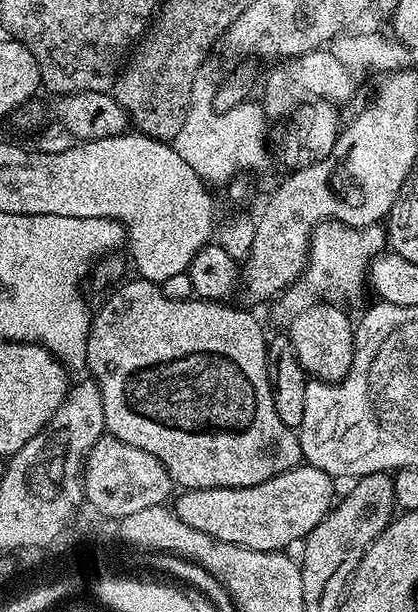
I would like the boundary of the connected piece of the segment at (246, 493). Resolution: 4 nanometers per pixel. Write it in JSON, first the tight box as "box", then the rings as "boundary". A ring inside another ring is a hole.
{"box":[172,463,336,551],"boundary":[[[300,463],[294,469],[284,471],[272,479],[268,479],[259,485],[252,487],[220,487],[219,489],[187,489],[177,494],[172,508],[176,515],[188,527],[196,527],[196,531],[204,531],[224,543],[236,543],[248,547],[252,551],[286,551],[290,544],[301,542],[330,514],[336,504],[336,493],[334,497],[335,478],[329,473],[320,471],[320,467],[312,467]]]}

